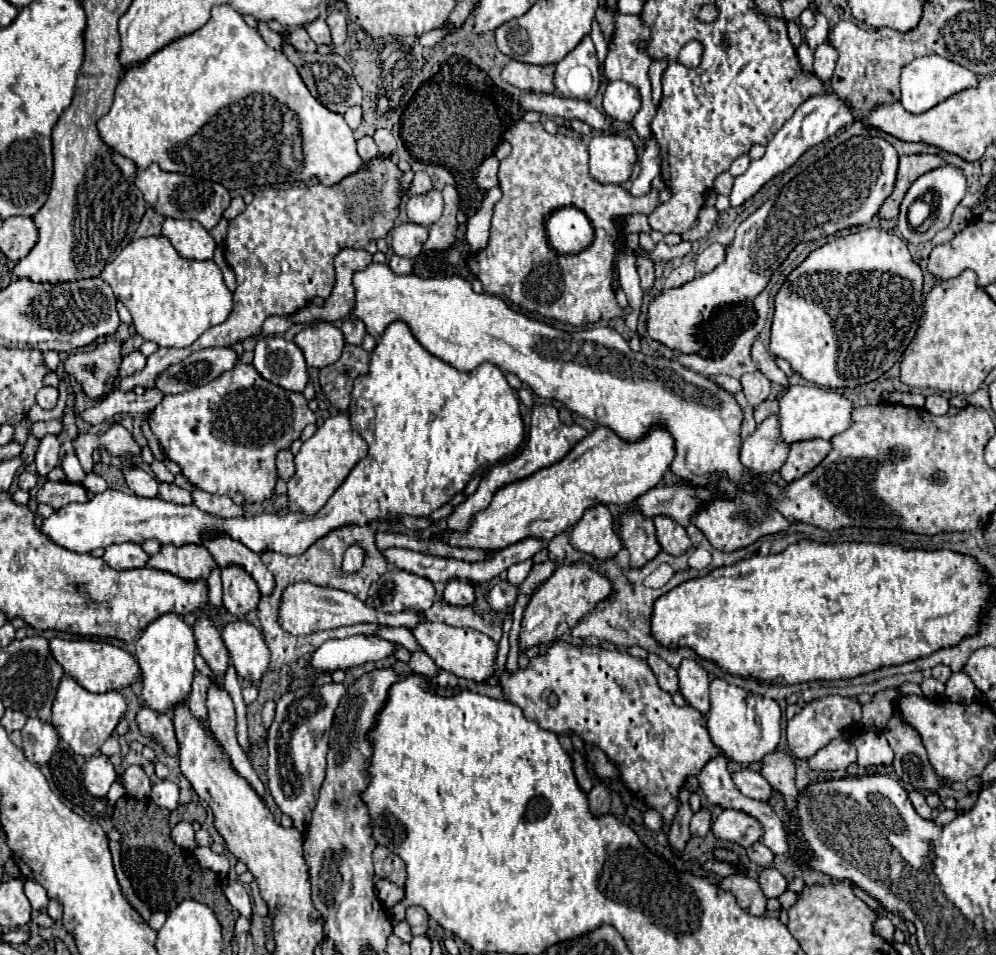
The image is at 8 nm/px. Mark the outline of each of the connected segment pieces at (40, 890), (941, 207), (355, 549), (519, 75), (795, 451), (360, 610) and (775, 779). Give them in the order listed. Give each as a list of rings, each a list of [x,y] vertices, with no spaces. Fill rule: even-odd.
[[[24,881],[24,893],[26,897],[30,899],[32,903],[32,909],[34,911],[44,911],[48,907],[48,895],[46,895],[46,889],[42,885],[38,885],[36,881]]]
[[[942,165],[942,167],[938,167],[938,169],[932,169],[932,171],[924,173],[922,177],[918,177],[918,179],[912,183],[912,187],[908,189],[908,193],[906,193],[906,197],[904,197],[902,205],[900,205],[898,229],[900,229],[902,237],[904,237],[908,243],[916,243],[916,245],[918,245],[918,243],[928,243],[940,229],[944,229],[944,227],[950,223],[954,209],[958,207],[958,203],[960,203],[960,201],[964,199],[964,195],[966,195],[966,189],[968,189],[968,187],[966,187],[966,177],[964,177],[962,169],[958,169],[958,167],[954,167],[954,165]],[[928,191],[932,191],[932,197],[934,197],[934,213],[936,213],[936,215],[934,215],[934,221],[932,221],[930,229],[924,231],[924,233],[920,233],[920,231],[916,231],[916,229],[910,227],[906,215],[908,215],[908,207],[910,207],[916,199],[924,197]]]
[[[358,543],[350,545],[346,549],[346,553],[344,553],[344,557],[342,557],[342,567],[340,567],[342,573],[352,575],[352,573],[360,571],[362,565],[364,565],[364,559],[366,559],[366,549],[362,545],[358,545]]]
[[[510,61],[502,69],[502,79],[522,91],[554,93],[554,65],[530,65],[522,61]]]
[[[808,439],[792,443],[790,455],[780,469],[780,475],[786,483],[800,479],[802,475],[810,473],[832,449],[832,443],[826,439]]]
[[[300,581],[296,585],[288,585],[280,597],[280,613],[278,613],[278,623],[284,631],[290,635],[308,635],[314,631],[324,631],[324,629],[338,629],[354,623],[380,623],[386,627],[408,627],[414,629],[420,623],[420,613],[416,611],[404,611],[404,613],[380,613],[372,607],[366,607],[356,595],[346,593],[336,587],[318,587],[308,581]]]
[[[776,749],[772,753],[768,753],[762,761],[762,769],[760,775],[776,789],[780,789],[780,793],[784,795],[784,801],[790,809],[790,815],[794,813],[794,801],[796,801],[796,785],[794,785],[794,775],[796,775],[796,765],[794,765],[794,757]]]

